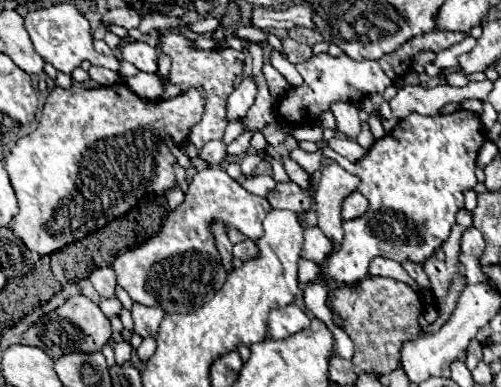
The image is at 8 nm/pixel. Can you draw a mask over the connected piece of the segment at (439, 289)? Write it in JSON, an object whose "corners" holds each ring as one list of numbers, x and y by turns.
{"corners":[[463,207,463,209,457,211,457,219,455,219,455,225,453,225,453,229,451,229,449,239,423,263,423,269,425,269,427,277,429,277,431,293,433,293,433,299,437,302,439,313,437,320,427,325,423,335,430,335,439,331,455,310,457,297,459,297,459,293,461,293,463,287,465,287,465,277,463,277,463,271,461,271,461,267,459,267,457,257,459,257,459,237,461,237,461,233,463,233,463,229,467,229,467,225,471,225,471,211,467,211,467,209]]}

